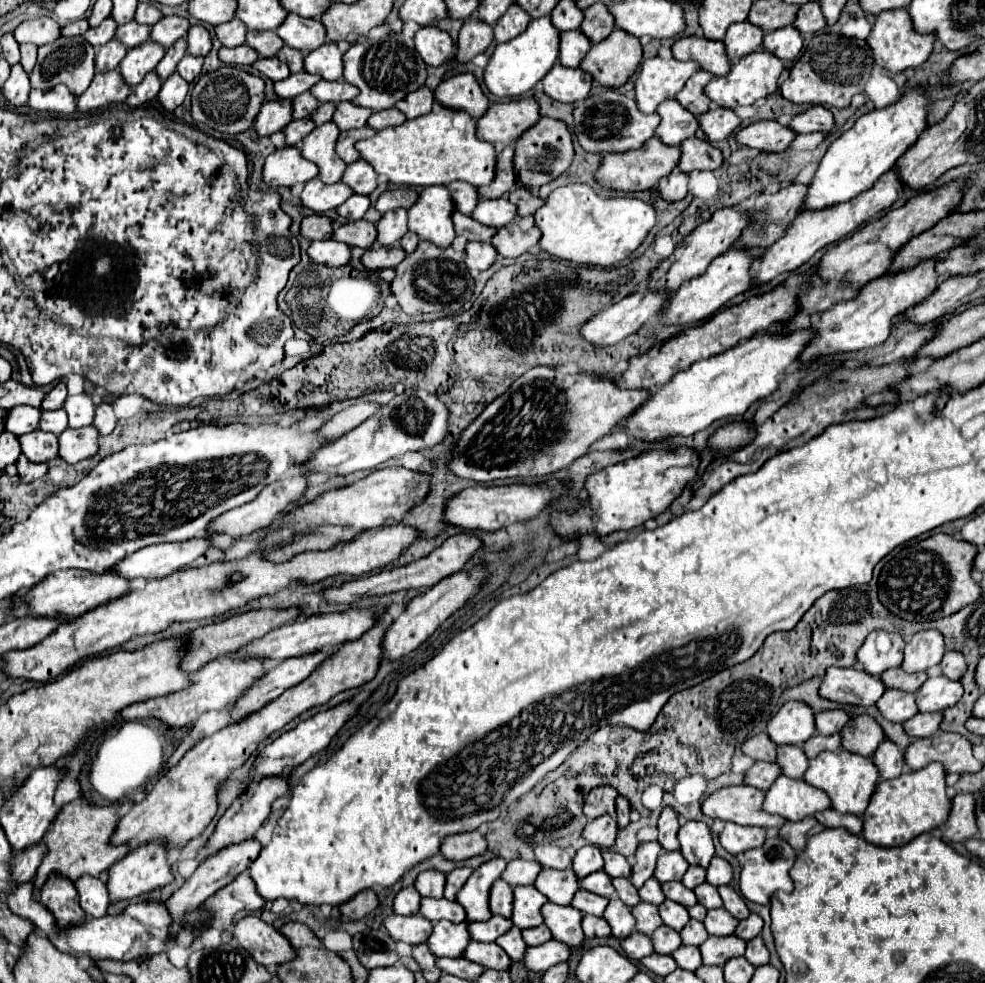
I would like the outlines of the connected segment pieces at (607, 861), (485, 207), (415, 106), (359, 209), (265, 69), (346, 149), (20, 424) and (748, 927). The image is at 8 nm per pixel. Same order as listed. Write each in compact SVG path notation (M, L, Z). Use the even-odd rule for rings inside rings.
M602 849L602 857L604 857L604 871L610 877L630 877L632 865L624 855L620 855L612 849Z
M502 197L502 199L490 199L490 201L482 199L478 203L478 209L474 209L472 217L476 221L484 223L484 225L500 229L500 227L505 227L518 217L518 209L506 197Z
M428 87L416 89L414 93L408 93L406 99L398 101L396 107L402 109L402 113L406 113L408 119L416 119L418 115L426 115L434 107L434 91Z
M352 195L338 207L338 215L346 217L348 221L358 221L364 217L364 213L370 207L370 197L368 195Z
M278 57L258 59L258 61L254 63L254 67L256 67L262 75L270 77L272 81L280 81L280 79L286 79L286 77L290 75L290 69L286 69L286 63L282 63Z
M360 127L360 129L352 129L352 131L344 131L340 133L338 137L338 145L336 145L336 151L338 155L346 161L346 163L354 163L360 159L360 151L354 147L356 141L360 139L368 139L368 137L374 137L376 131L372 127Z
M18 405L18 407L10 409L8 419L6 419L6 431L14 433L14 435L24 435L24 433L38 429L40 413L42 413L40 409L30 407L30 405Z
M750 913L748 919L742 919L742 921L738 923L738 927L736 927L736 935L742 937L744 941L750 941L750 939L754 939L756 935L760 935L762 927L764 927L762 917L756 915L756 913Z

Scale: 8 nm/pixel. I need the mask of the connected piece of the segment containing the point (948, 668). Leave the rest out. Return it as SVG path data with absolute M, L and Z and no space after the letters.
M956 649L946 651L940 667L942 667L942 673L944 673L946 677L958 681L958 679L966 673L966 669L968 669L968 665L966 665L966 655L964 655L962 651L956 651Z

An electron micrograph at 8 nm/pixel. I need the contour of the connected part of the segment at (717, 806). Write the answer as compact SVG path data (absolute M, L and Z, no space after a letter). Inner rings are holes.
M750 785L726 787L712 793L702 803L702 811L712 819L724 819L738 825L758 825L758 827L780 829L786 823L786 819L780 815L766 813L762 809L764 797L766 797L766 791Z

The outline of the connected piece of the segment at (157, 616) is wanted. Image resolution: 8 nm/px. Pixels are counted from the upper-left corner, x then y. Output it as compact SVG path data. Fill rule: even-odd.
M392 523L376 531L370 529L362 531L356 539L338 543L336 547L326 551L298 553L284 563L274 563L266 557L264 551L254 551L244 559L214 561L204 567L180 569L164 579L150 579L142 589L130 591L130 597L122 597L122 601L108 601L106 605L100 605L98 609L84 613L76 621L60 625L42 643L24 651L10 651L2 655L2 659L10 661L12 679L26 677L32 681L50 681L56 679L60 673L68 671L70 667L74 667L76 661L80 659L100 655L106 649L120 647L122 643L136 635L160 633L176 621L214 619L234 609L240 609L262 595L274 595L278 591L284 591L290 585L312 585L334 575L360 577L378 567L386 567L398 561L400 553L414 545L420 537L422 535L416 527ZM234 573L240 573L242 579L232 583Z

